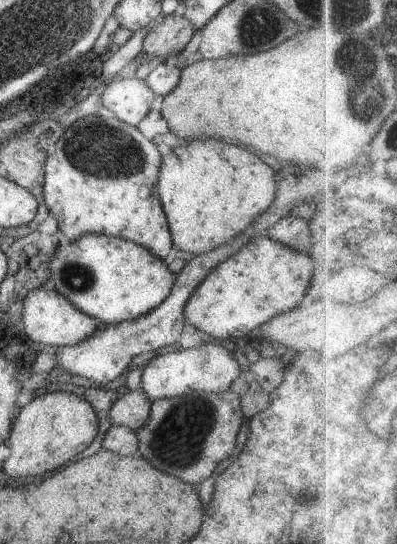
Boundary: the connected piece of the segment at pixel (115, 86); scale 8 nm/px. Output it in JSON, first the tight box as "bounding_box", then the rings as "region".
{"bounding_box":[102,78,155,127],"region":[[[114,78],[102,94],[102,104],[110,109],[118,120],[136,127],[150,112],[150,104],[155,96],[144,80]]]}

